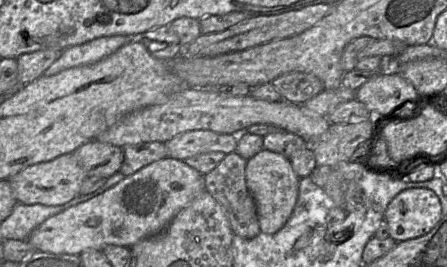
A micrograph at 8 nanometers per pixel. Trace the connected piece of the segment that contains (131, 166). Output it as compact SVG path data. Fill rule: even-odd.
M163 142L126 145L123 147L123 163L119 172L128 177L143 167L166 157L167 149Z

